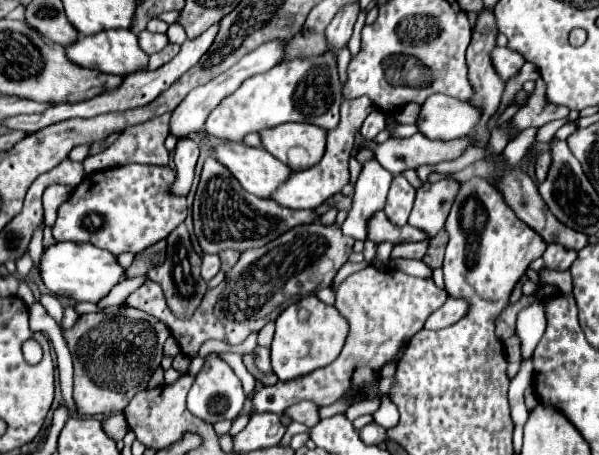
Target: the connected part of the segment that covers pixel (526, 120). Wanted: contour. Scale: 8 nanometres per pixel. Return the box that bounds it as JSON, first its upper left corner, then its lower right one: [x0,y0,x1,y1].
[513,77,570,132]

